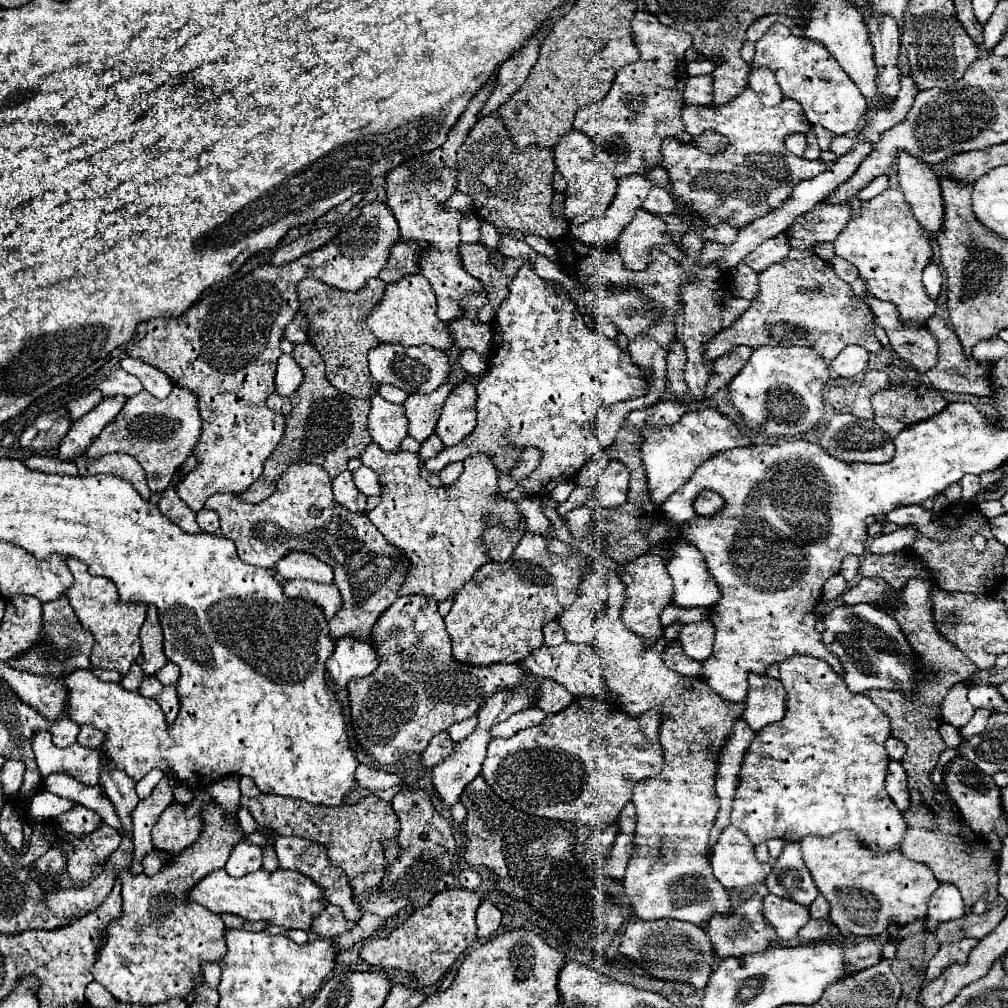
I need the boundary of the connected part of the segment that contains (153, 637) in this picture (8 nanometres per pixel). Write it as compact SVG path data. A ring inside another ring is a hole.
M148 606L148 616L146 616L146 622L140 630L140 640L142 640L142 656L144 656L142 670L148 676L152 676L168 662L164 648L162 648L164 636L162 636L158 612L156 612L154 606Z

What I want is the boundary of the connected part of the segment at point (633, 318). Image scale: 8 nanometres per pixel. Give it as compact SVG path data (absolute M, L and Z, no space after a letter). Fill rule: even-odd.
M560 236L560 238L552 240L552 244L558 250L558 266L564 268L564 272L584 288L584 292L568 290L566 286L562 286L560 282L554 282L554 280L546 280L546 284L558 292L564 292L576 304L578 312L586 320L606 316L618 328L618 332L628 338L630 358L640 368L640 372L644 372L646 382L648 382L648 392L644 396L638 396L634 400L624 400L624 402L610 406L608 420L596 424L598 438L600 438L602 446L606 448L614 442L616 432L622 428L628 412L638 410L638 408L648 408L664 398L664 394L666 394L666 360L668 360L672 342L676 342L676 318L678 318L678 312L682 306L680 288L686 282L694 284L694 280L698 280L698 278L694 276L694 272L686 272L684 268L680 268L678 262L674 262L672 258L668 258L666 254L662 254L658 250L652 252L652 264L646 270L634 272L634 270L624 268L622 258L616 250L606 252L606 256L602 256L602 252L600 252L600 256L598 256L596 246L578 242L572 236Z

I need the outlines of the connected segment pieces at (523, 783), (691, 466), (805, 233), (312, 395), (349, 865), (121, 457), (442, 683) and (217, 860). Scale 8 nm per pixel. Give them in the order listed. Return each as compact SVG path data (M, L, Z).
M576 698L566 710L548 716L542 724L516 732L512 738L494 738L488 744L488 754L482 764L482 778L514 808L558 822L580 826L614 826L622 808L632 800L632 790L638 782L662 772L664 756L658 740L662 716L648 710L640 718L630 718L616 704L596 702L596 698Z
M712 408L686 412L679 421L660 430L640 430L647 438L642 444L642 464L648 482L648 494L656 508L660 508L670 494L682 488L694 474L694 470L706 462L710 456L722 450L732 450L738 446L748 446L750 440L740 434L740 430L720 412Z
M826 204L826 206L814 208L806 216L800 216L792 224L792 228L786 232L788 238L790 238L790 244L792 244L790 254L786 256L786 260L782 264L774 264L760 274L760 294L758 294L758 298L752 300L750 308L736 320L736 324L718 332L716 336L712 336L704 344L704 360L714 362L724 352L730 352L732 348L736 348L740 344L746 344L750 348L760 348L760 346L810 346L826 360L834 360L848 344L860 344L868 352L880 352L882 344L878 342L878 338L874 334L874 318L872 318L870 310L866 308L866 304L852 294L852 288L850 288L848 282L844 282L836 276L830 262L818 258L810 250L810 248L814 248L816 242L834 240L849 220L850 204L842 204L842 206Z
M310 342L296 344L294 348L294 360L302 366L304 370L304 382L302 386L290 396L292 400L292 414L286 416L286 432L282 442L276 446L276 450L270 454L270 458L264 464L264 472L260 478L238 498L250 504L258 504L264 498L268 498L274 488L278 486L278 480L282 472L294 462L308 462L308 464L318 464L322 466L330 478L336 478L346 470L346 464L350 458L358 458L366 446L372 442L366 420L370 412L370 400L358 400L344 396L340 390L336 390L324 374L324 360L316 352L316 348Z
M260 794L258 798L242 796L240 804L252 812L260 826L274 828L280 836L302 836L326 846L330 862L348 874L350 886L354 888L354 896L358 898L370 894L386 876L382 840L398 834L398 820L390 802L384 802L374 794L366 796L358 804L336 808L322 808L304 800L266 794Z
M84 454L76 460L76 464L78 464L78 470L80 470L80 476L114 474L114 476L128 480L144 500L150 500L150 496L152 496L152 490L146 484L144 470L128 454L106 454L106 456L100 456L100 458L88 458Z
M400 596L372 628L370 638L378 648L378 660L382 664L364 678L350 680L348 684L348 700L350 700L350 720L356 742L366 754L374 760L374 766L384 768L412 754L422 754L426 750L432 736L442 730L448 730L452 724L462 722L482 710L482 704L500 690L518 686L520 678L528 672L522 670L520 664L492 664L492 666L472 666L452 660L452 644L450 636L444 628L444 618L438 614L438 602L426 596Z
M216 802L204 812L206 826L192 846L182 850L158 872L158 876L130 876L122 870L122 916L106 928L106 944L92 968L94 980L100 982L116 1000L132 1004L160 1004L174 996L186 998L204 962L220 962L226 956L224 922L218 914L190 900L190 890L210 872L224 868L230 850L242 840L238 820L226 820Z

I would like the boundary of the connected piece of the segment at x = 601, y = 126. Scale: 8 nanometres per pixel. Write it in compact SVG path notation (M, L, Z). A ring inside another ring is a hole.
M640 10L632 18L632 36L640 50L640 60L620 68L608 96L580 108L574 120L574 128L594 140L604 166L610 168L616 178L644 172L650 164L660 164L662 140L686 132L680 110L684 106L682 88L688 78L684 52L692 44L690 34L668 28L650 12Z

